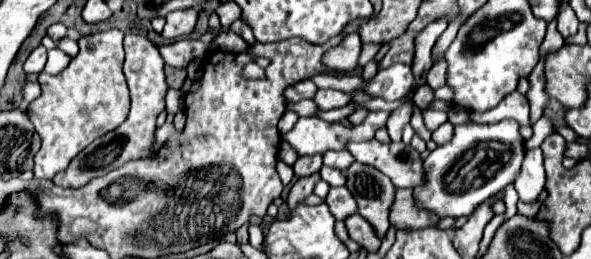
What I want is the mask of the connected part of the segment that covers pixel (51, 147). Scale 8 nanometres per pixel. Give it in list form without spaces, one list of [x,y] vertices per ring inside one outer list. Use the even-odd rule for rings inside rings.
[[[106,30],[90,36],[82,36],[78,40],[80,52],[70,60],[70,64],[56,76],[48,76],[46,72],[38,74],[38,84],[42,86],[40,98],[36,98],[28,106],[28,116],[42,138],[42,146],[34,156],[34,178],[54,178],[58,172],[66,170],[74,156],[78,156],[92,140],[112,132],[118,128],[128,116],[128,86],[124,80],[122,66],[125,58],[123,47],[124,32]]]

